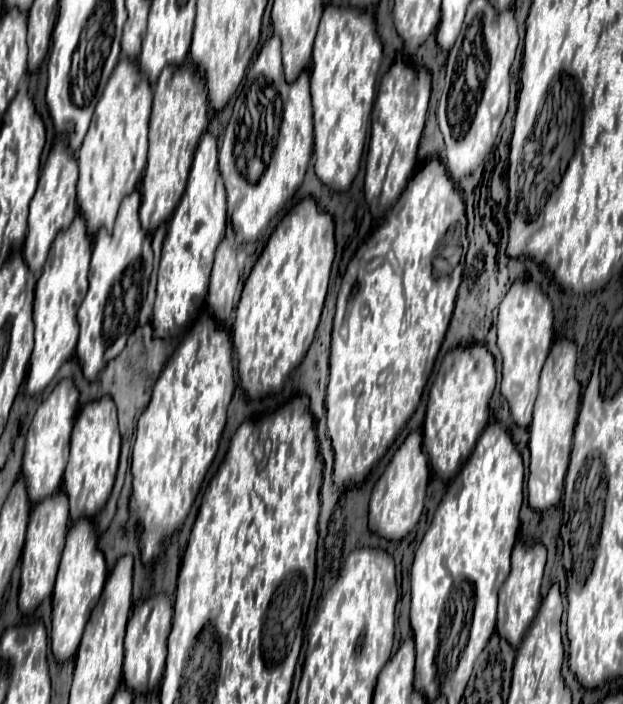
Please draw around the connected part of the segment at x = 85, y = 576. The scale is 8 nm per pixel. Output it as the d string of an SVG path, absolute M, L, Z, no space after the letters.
M80 518L72 528L66 538L66 548L62 554L58 578L56 578L56 588L52 596L54 612L52 612L52 654L56 662L64 664L66 660L72 660L76 656L76 650L82 640L84 626L90 618L92 608L96 606L102 586L106 582L108 570L104 562L104 554L96 546L96 534L92 528L92 522L86 518Z

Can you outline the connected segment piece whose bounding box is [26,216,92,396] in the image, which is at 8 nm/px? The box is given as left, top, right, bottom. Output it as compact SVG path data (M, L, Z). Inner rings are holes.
M76 216L66 232L60 232L50 248L48 262L36 284L34 298L34 324L36 324L36 346L30 356L26 394L40 394L52 378L58 374L60 366L72 358L78 342L78 322L76 312L88 292L88 268L92 254L92 238L86 232L86 222Z

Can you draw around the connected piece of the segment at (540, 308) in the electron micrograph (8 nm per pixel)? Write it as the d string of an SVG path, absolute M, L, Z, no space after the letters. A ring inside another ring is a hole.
M516 280L504 300L498 306L498 348L502 352L502 396L510 404L512 418L518 426L528 428L532 418L534 400L538 394L538 380L542 366L548 358L550 346L554 342L554 316L552 302L544 296L538 284L530 280Z

